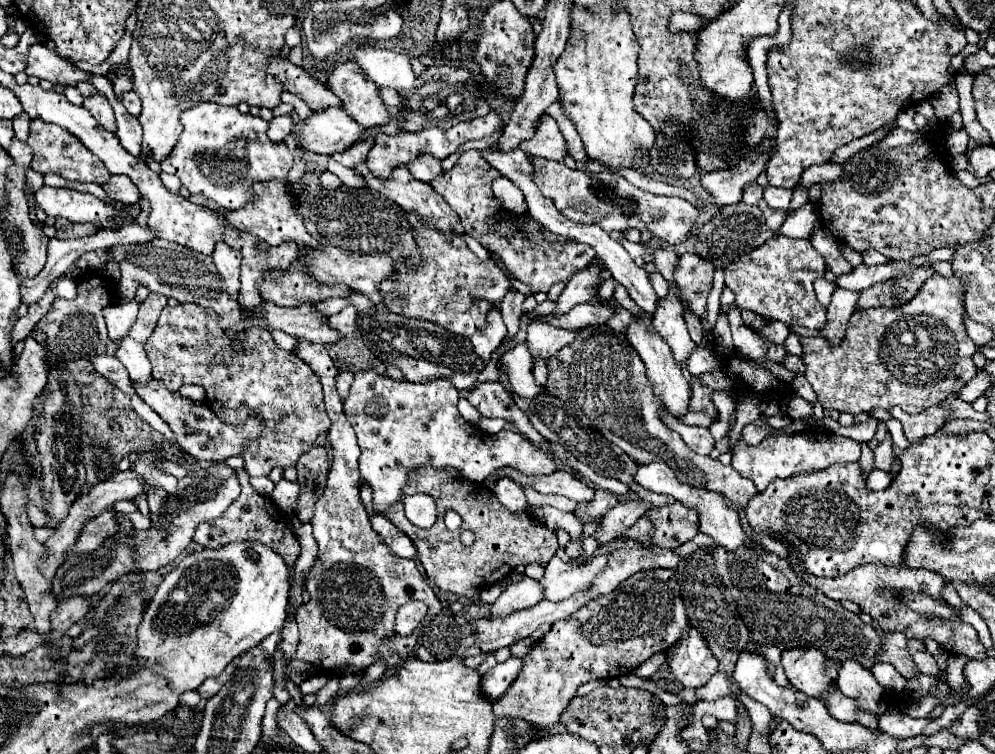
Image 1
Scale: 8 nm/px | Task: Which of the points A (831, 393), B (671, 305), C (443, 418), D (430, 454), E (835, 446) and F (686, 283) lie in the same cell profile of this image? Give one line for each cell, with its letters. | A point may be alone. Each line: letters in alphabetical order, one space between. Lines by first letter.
A
B
C D
E
F

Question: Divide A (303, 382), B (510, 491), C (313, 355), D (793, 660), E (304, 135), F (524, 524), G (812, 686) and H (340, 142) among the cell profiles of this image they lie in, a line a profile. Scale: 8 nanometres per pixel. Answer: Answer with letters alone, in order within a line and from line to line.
A
B
C
D G
E H
F

